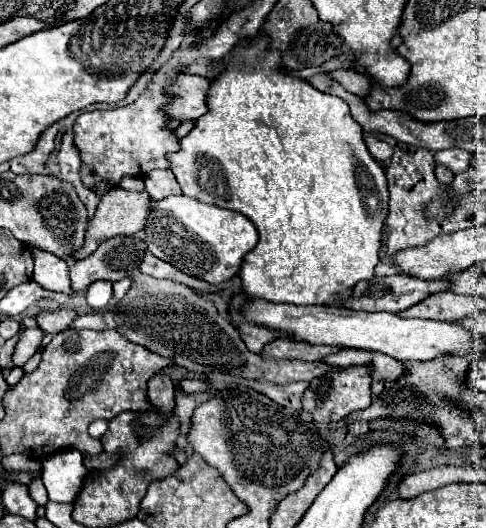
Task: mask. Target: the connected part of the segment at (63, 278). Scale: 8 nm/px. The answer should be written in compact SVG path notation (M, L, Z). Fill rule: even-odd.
M31 248L31 252L33 252L33 262L35 262L33 280L39 282L45 290L71 294L67 264L59 256L53 256L51 252L41 252L39 248Z

